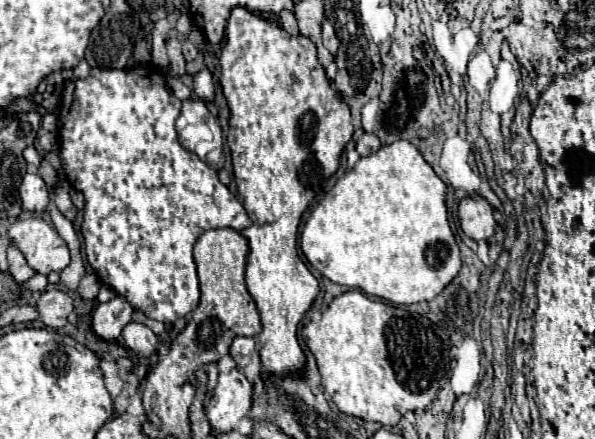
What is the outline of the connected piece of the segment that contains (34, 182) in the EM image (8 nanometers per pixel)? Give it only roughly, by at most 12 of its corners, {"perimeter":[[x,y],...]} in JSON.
{"perimeter":[[26,174],[20,186],[24,210],[42,214],[50,190],[38,174]]}

